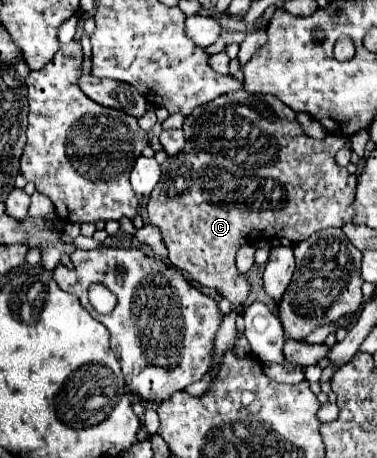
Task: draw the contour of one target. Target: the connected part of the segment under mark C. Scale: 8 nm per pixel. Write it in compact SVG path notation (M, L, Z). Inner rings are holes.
M244 88L222 94L204 106L198 106L184 120L186 146L176 156L162 164L162 178L146 204L148 222L158 226L172 266L188 274L202 286L216 288L232 302L232 310L242 310L248 298L248 280L238 272L234 256L242 244L256 240L286 238L298 244L324 228L342 226L352 220L352 200L356 192L356 176L336 164L336 152L344 146L342 136L328 134L322 140L308 136L296 120L296 112L268 94L250 94ZM216 180L236 180L236 192L242 192L240 202L212 202L210 192Z

